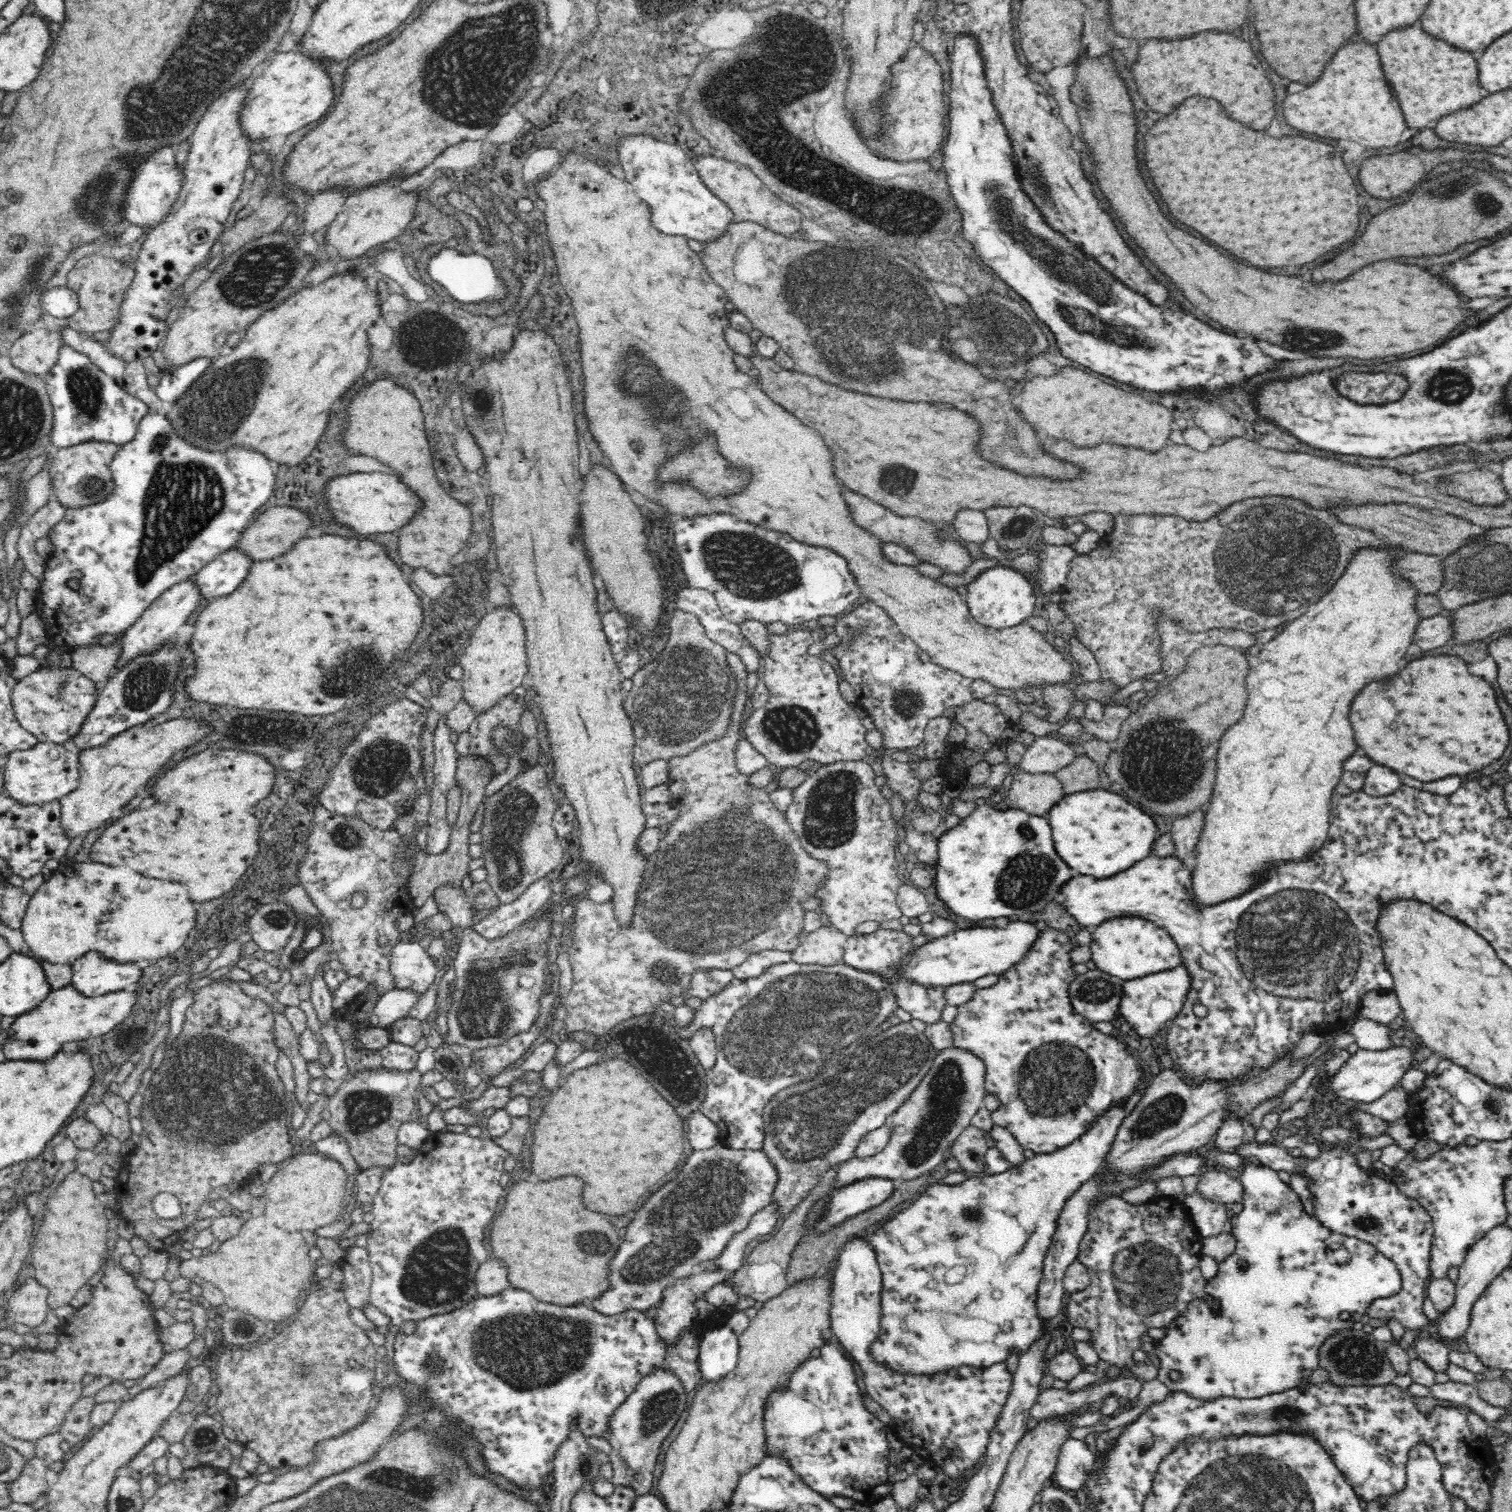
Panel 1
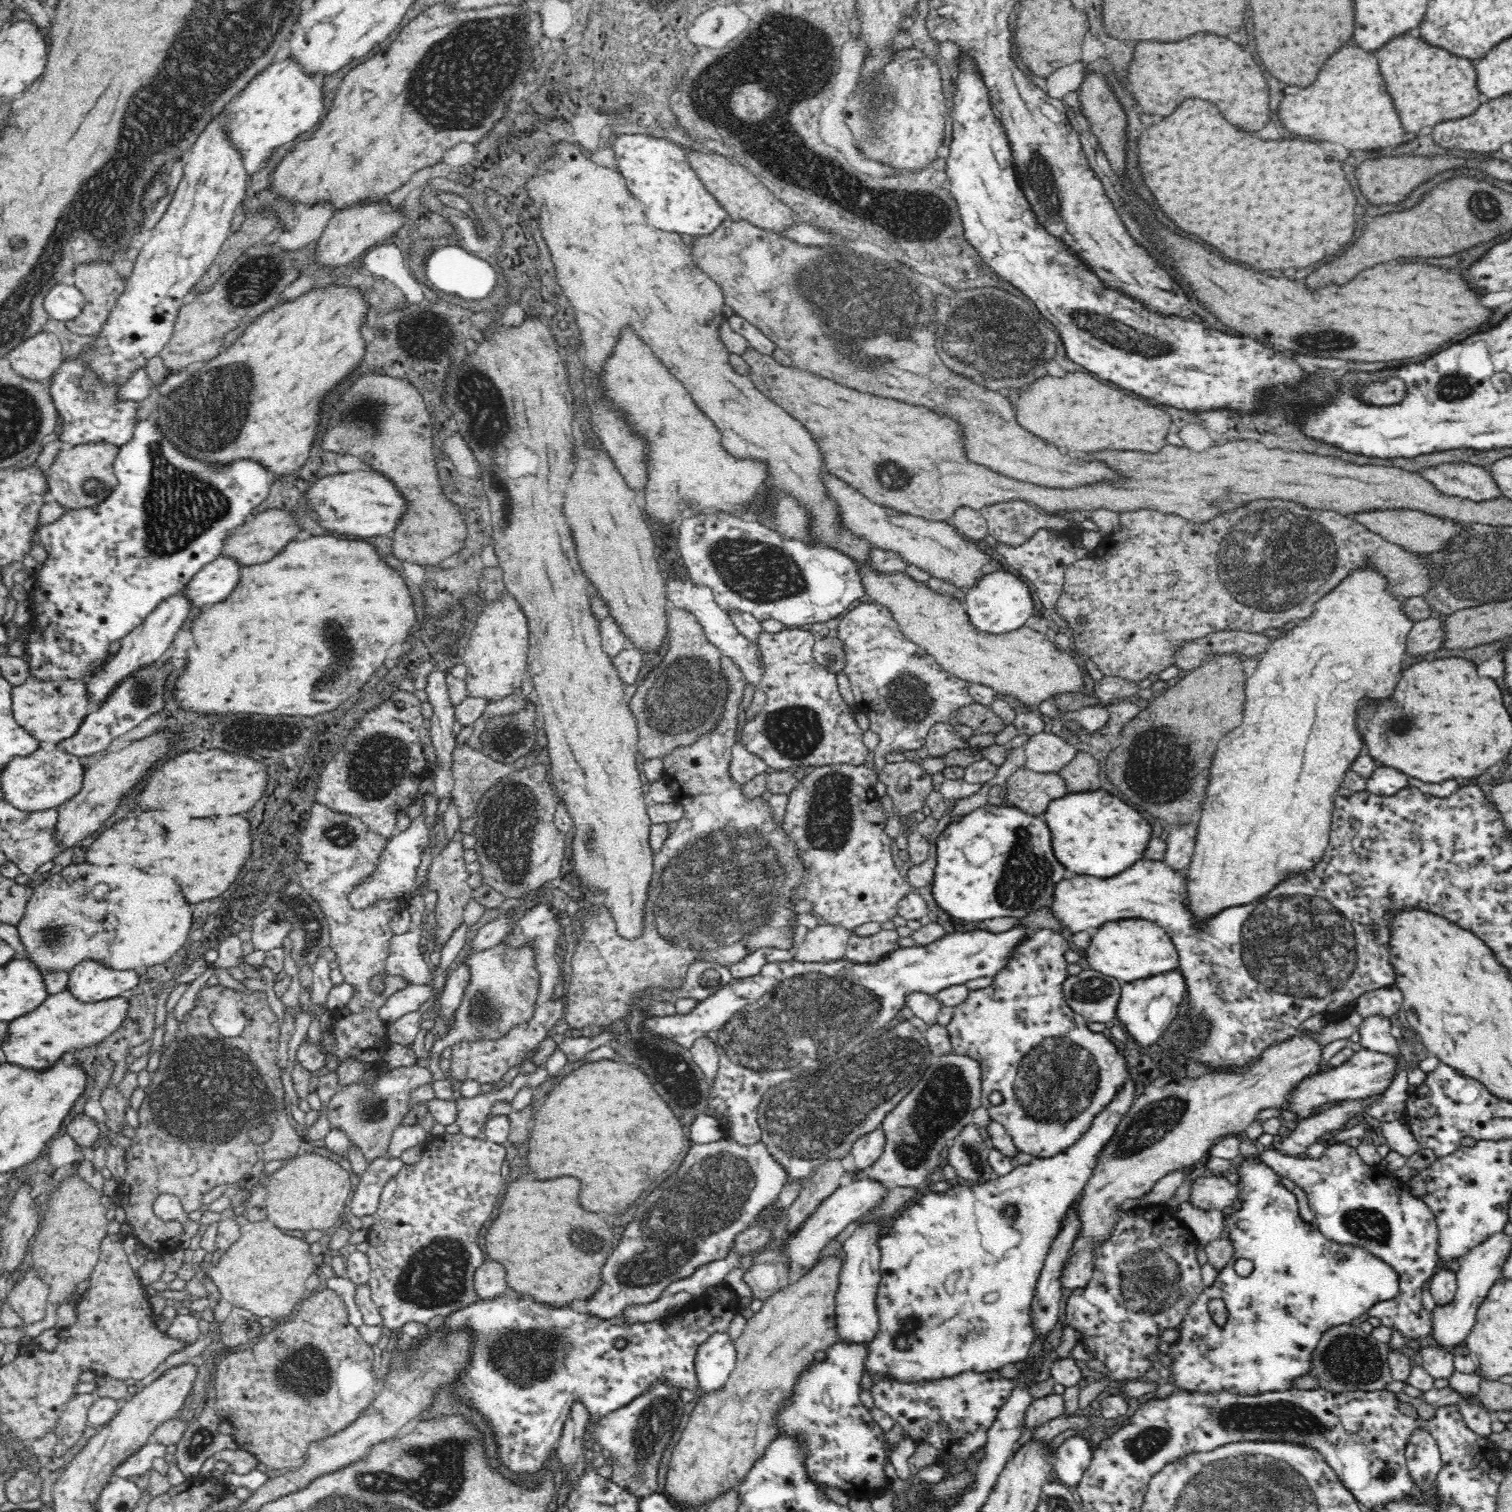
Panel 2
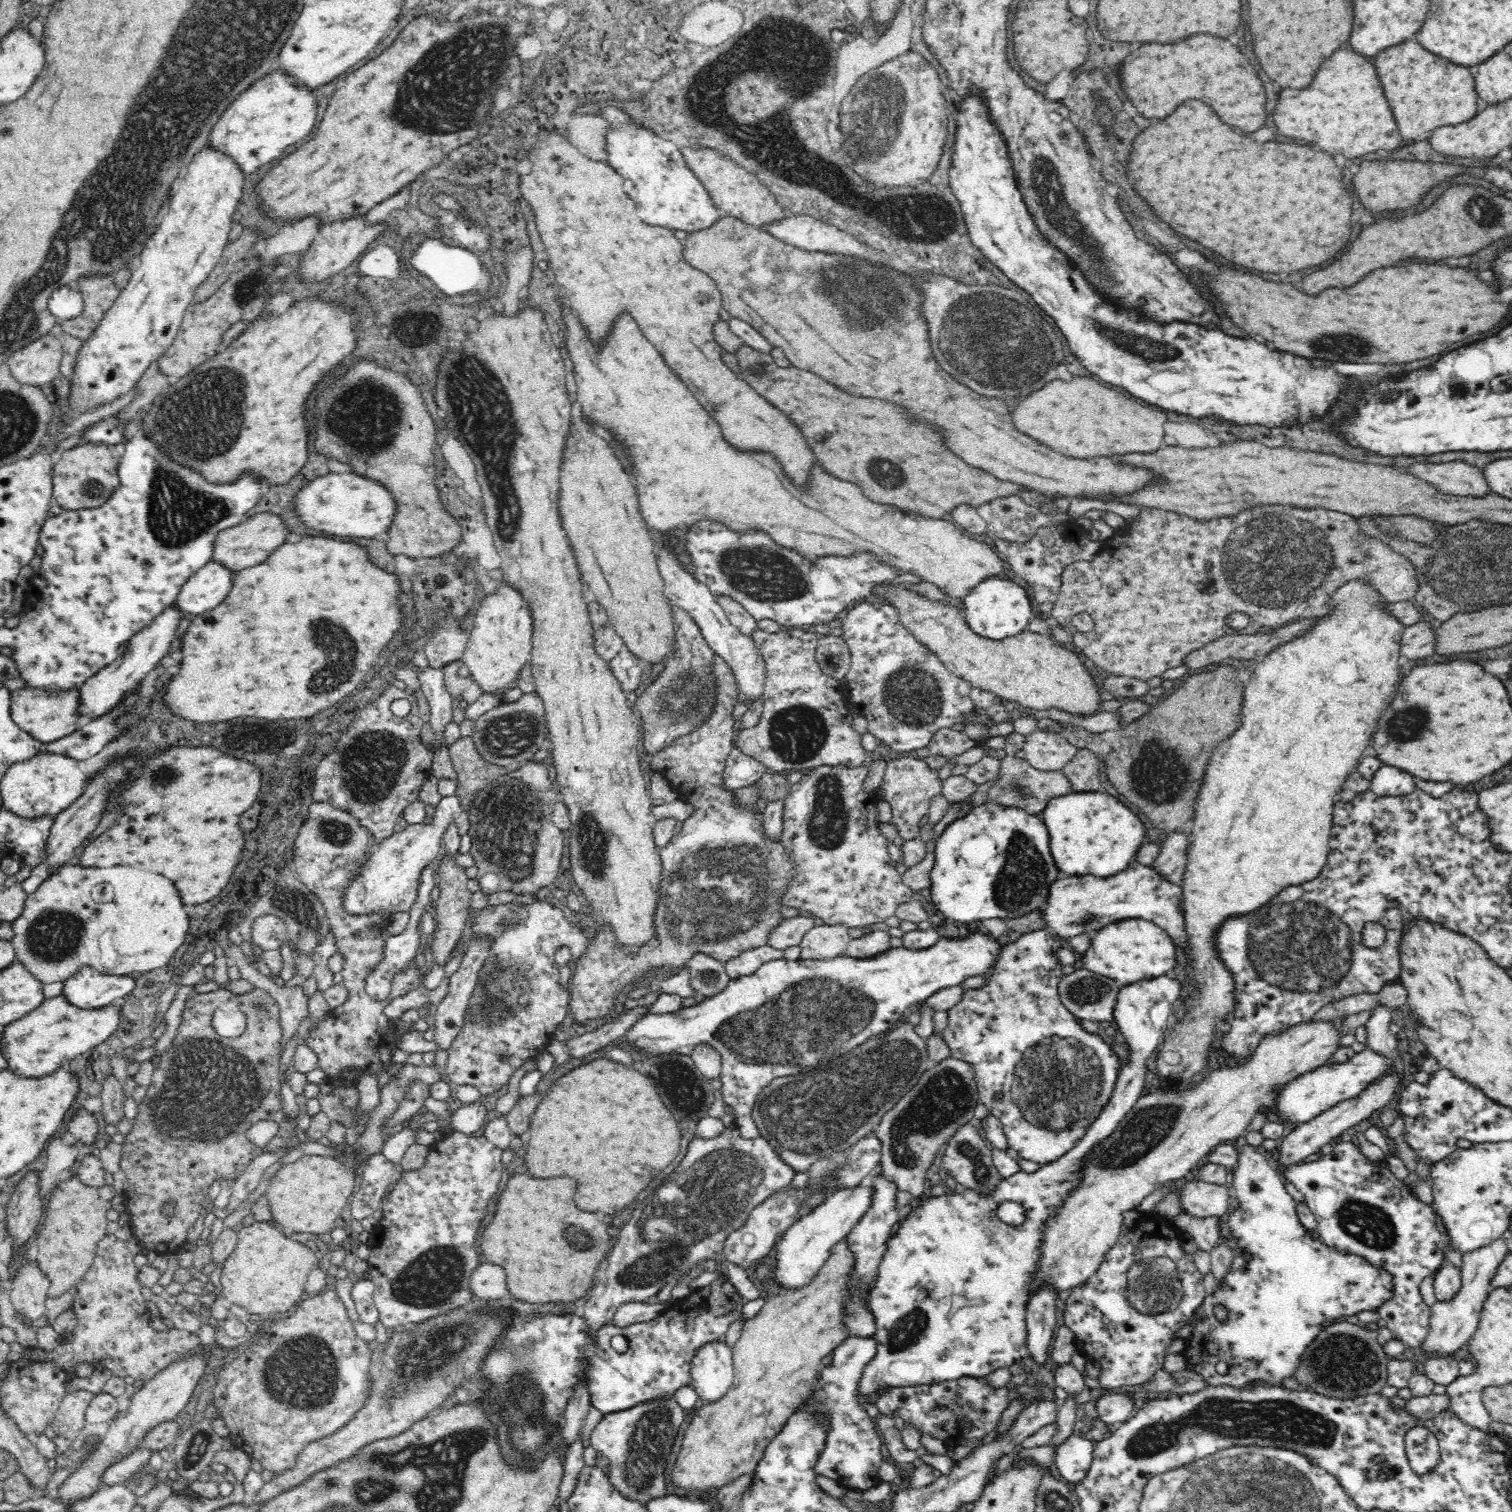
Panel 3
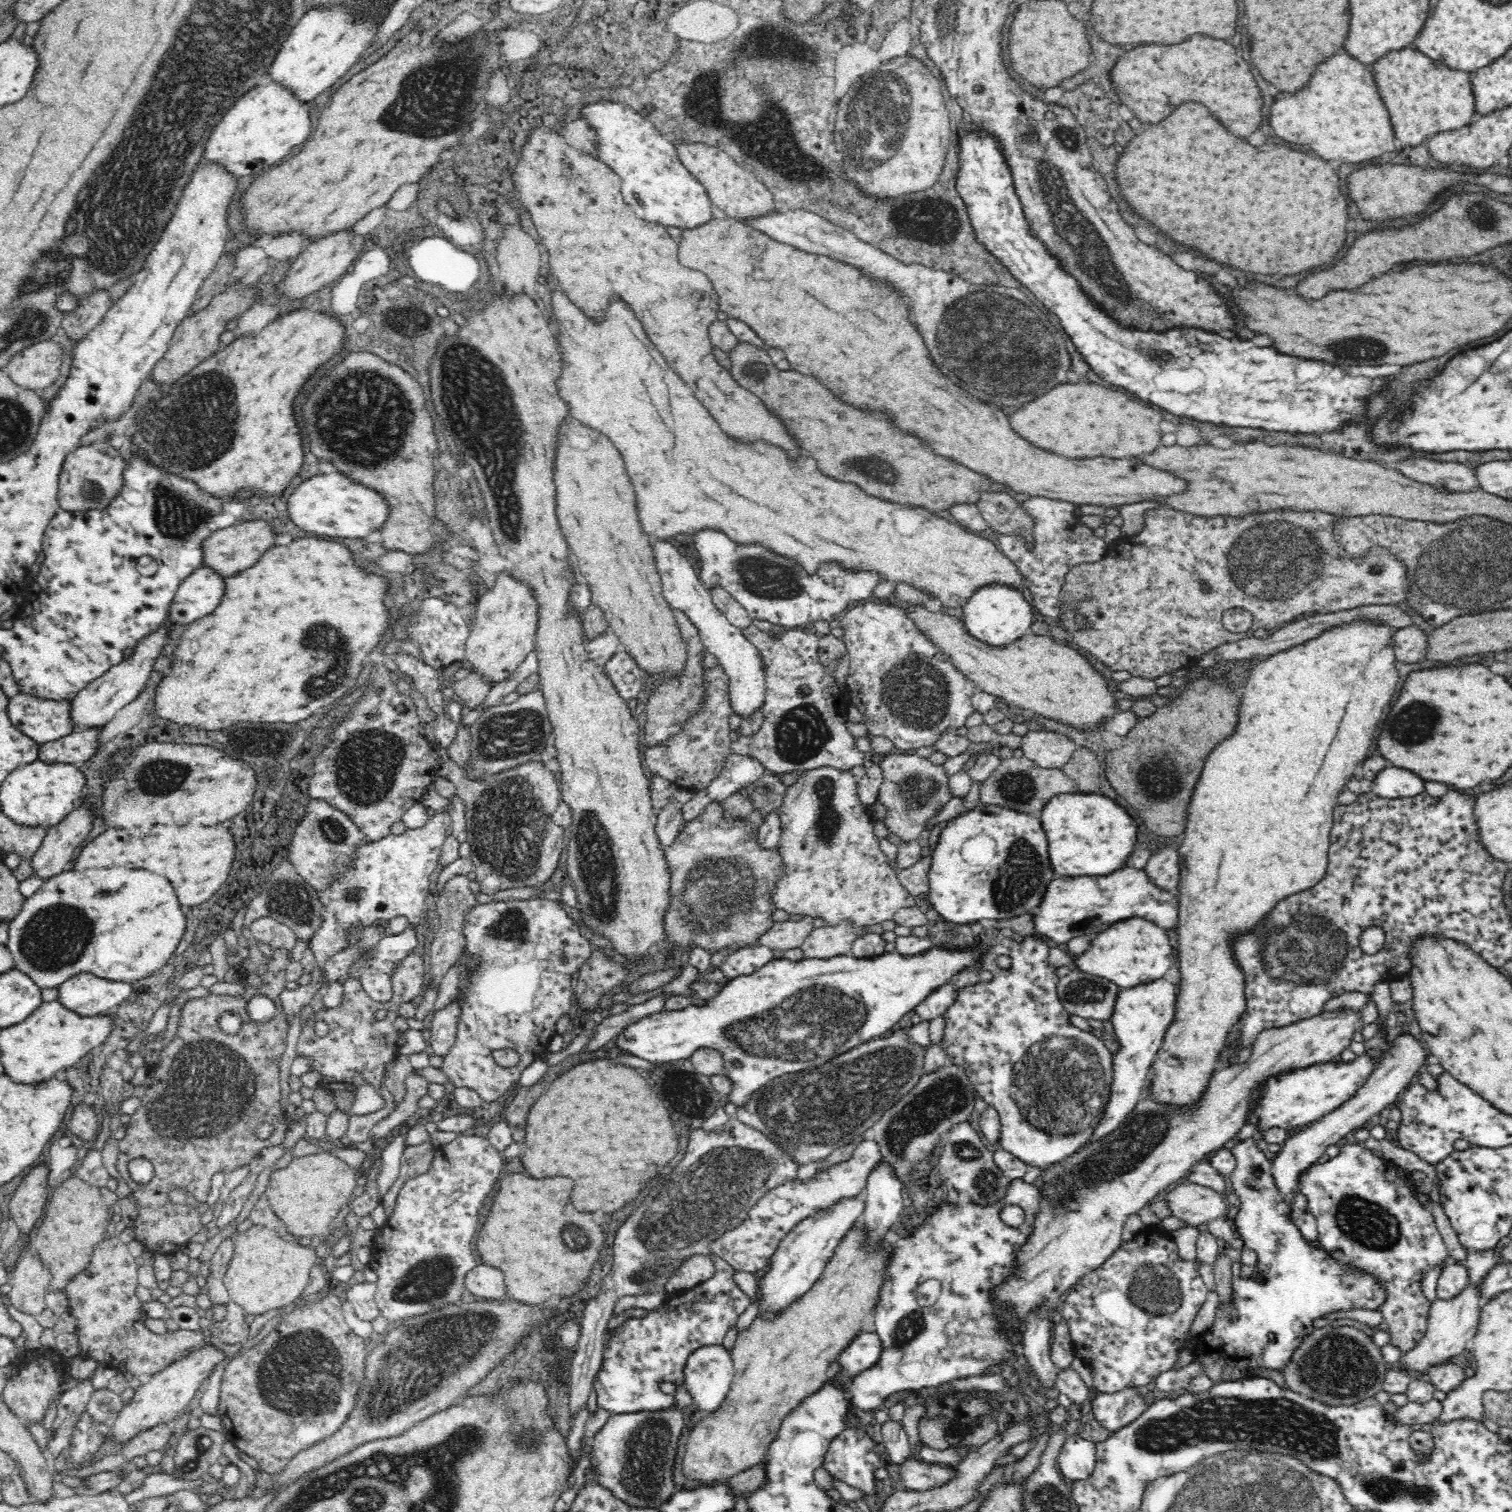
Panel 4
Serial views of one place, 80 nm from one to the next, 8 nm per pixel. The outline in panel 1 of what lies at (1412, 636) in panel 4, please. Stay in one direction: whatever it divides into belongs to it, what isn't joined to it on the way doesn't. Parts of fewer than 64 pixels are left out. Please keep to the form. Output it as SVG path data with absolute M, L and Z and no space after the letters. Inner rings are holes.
M1434 615L1423 618L1416 628L1413 644L1418 644L1422 650L1444 646L1455 636L1454 617Z

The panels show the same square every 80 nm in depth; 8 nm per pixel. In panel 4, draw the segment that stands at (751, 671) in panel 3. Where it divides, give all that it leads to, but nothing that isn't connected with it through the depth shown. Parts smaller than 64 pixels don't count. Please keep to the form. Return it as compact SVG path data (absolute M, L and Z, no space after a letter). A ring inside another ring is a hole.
M653 539L652 543L664 598L673 609L680 609L688 615L699 630L707 653L720 660L721 666L726 670L726 675L730 677L730 697L732 697L734 712L741 718L751 715L755 708L761 708L766 694L765 665L756 645L753 645L742 629L735 627L715 606L710 589L704 587L698 579L697 570L693 568L690 561L680 556L674 546L662 540L654 542Z

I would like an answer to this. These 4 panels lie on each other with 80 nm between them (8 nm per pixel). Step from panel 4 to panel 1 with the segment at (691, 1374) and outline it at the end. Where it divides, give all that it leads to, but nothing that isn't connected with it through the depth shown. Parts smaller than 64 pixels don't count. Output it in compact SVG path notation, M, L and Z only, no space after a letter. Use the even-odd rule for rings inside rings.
M726 1321L716 1322L704 1333L698 1356L703 1381L718 1380L737 1365L739 1335Z

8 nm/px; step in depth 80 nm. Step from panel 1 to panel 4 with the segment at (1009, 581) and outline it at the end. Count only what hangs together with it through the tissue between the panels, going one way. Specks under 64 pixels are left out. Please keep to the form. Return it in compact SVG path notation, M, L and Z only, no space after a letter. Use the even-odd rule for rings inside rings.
M988 583L980 585L964 604L963 619L972 636L991 646L1006 646L1029 632L1034 612L1023 592L1012 585Z

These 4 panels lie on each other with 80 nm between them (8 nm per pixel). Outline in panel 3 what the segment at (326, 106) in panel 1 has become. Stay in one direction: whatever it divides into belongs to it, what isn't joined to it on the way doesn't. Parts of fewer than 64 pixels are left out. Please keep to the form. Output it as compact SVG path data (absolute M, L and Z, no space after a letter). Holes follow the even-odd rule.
M272 69L232 101L220 115L209 140L239 163L244 174L252 174L282 156L284 148L303 141L318 122L316 89L303 84L287 69Z

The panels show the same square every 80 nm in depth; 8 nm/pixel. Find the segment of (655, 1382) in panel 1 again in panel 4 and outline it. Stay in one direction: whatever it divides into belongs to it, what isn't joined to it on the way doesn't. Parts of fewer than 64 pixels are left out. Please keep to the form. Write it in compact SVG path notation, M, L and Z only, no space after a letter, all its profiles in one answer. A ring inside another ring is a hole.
M675 1404L661 1409L611 1413L596 1431L592 1442L601 1484L628 1504L657 1510L656 1506L676 1492L672 1474L684 1418L682 1410Z

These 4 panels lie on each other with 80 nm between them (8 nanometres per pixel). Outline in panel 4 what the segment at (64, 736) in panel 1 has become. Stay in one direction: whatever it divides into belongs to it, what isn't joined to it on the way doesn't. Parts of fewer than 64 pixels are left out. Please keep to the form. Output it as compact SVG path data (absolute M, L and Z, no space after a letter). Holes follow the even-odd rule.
M24 692L12 696L7 708L14 727L40 744L73 733L71 710L72 699L44 699Z

